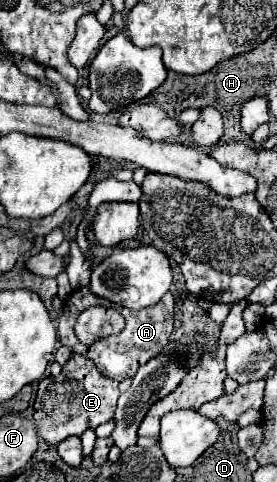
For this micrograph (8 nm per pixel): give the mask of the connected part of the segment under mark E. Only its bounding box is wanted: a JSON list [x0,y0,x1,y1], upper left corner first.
[34,353,120,445]

